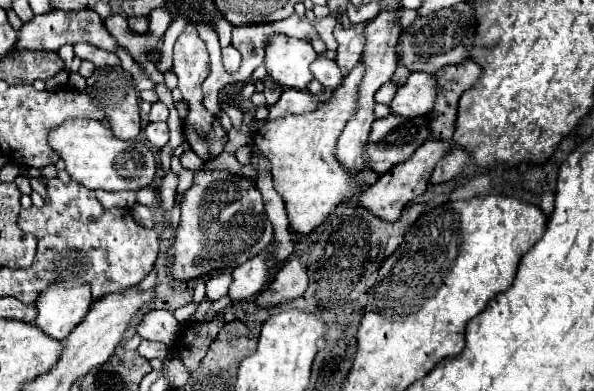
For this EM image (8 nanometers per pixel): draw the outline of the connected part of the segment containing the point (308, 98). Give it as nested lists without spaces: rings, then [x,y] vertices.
[[[286,88],[280,100],[274,106],[270,106],[268,118],[265,121],[254,120],[251,125],[251,135],[254,135],[264,123],[274,118],[288,116],[288,114],[306,114],[306,112],[314,112],[316,108],[320,108],[320,102],[310,92],[298,92],[298,90]]]

